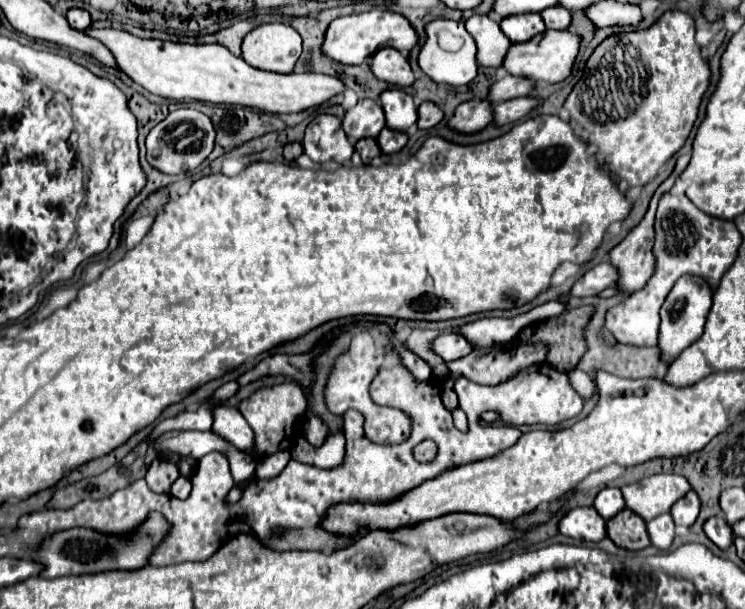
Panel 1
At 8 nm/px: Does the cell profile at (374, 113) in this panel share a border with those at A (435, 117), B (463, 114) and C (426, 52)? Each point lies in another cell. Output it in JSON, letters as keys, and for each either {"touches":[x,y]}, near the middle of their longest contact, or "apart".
{"A":"apart","B":"apart","C":"apart"}

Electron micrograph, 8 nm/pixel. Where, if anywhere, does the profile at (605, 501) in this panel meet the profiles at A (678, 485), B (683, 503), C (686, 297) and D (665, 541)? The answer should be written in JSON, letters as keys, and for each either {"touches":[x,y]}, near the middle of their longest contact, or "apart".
{"A":{"touches":[622,496]},"B":"apart","C":"apart","D":"apart"}

